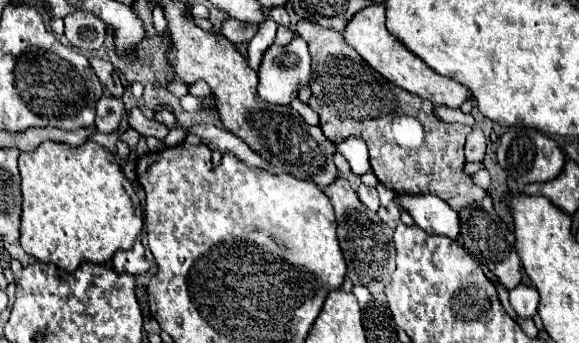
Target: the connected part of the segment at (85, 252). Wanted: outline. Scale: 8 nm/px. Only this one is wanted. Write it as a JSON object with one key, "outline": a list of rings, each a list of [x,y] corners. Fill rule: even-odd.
{"outline":[[[54,141],[40,143],[34,151],[20,153],[22,177],[22,219],[20,245],[26,253],[44,263],[56,263],[64,271],[76,271],[82,261],[106,263],[120,249],[132,247],[142,231],[142,207],[132,183],[124,177],[118,157],[94,141],[68,147]]]}

